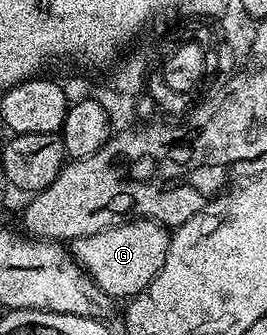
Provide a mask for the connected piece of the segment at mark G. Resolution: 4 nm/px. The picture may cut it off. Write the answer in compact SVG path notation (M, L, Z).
M132 219L122 225L112 225L97 235L85 235L70 242L69 252L81 268L87 272L112 299L136 297L161 271L165 255L169 251L171 233L168 226L155 221Z

